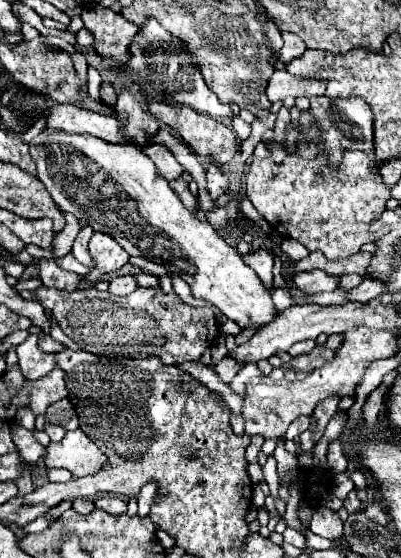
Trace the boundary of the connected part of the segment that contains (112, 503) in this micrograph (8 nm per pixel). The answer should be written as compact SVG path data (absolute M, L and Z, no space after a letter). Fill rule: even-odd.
M103 496L103 498L97 498L97 500L95 500L95 506L97 506L99 510L105 510L105 512L113 514L113 516L121 516L121 514L127 512L127 504L125 504L123 500L115 498L115 496Z

